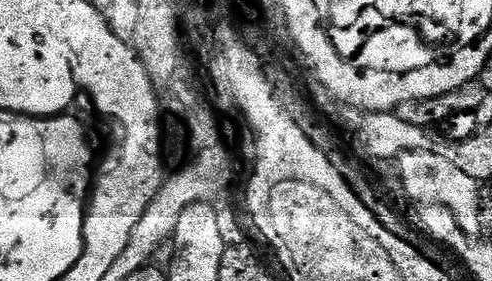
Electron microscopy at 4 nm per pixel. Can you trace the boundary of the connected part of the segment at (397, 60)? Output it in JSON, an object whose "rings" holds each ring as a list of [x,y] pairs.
{"rings":[[[415,19],[385,20],[385,24],[377,24],[373,32],[365,32],[365,40],[361,40],[361,48],[357,48],[357,52],[345,52],[340,59],[351,62],[354,68],[380,72],[411,72],[448,61],[448,56],[472,46],[469,40],[457,40],[457,47],[449,44],[449,40],[433,40],[433,36],[425,36],[425,28],[421,28],[421,24],[417,24]]]}

